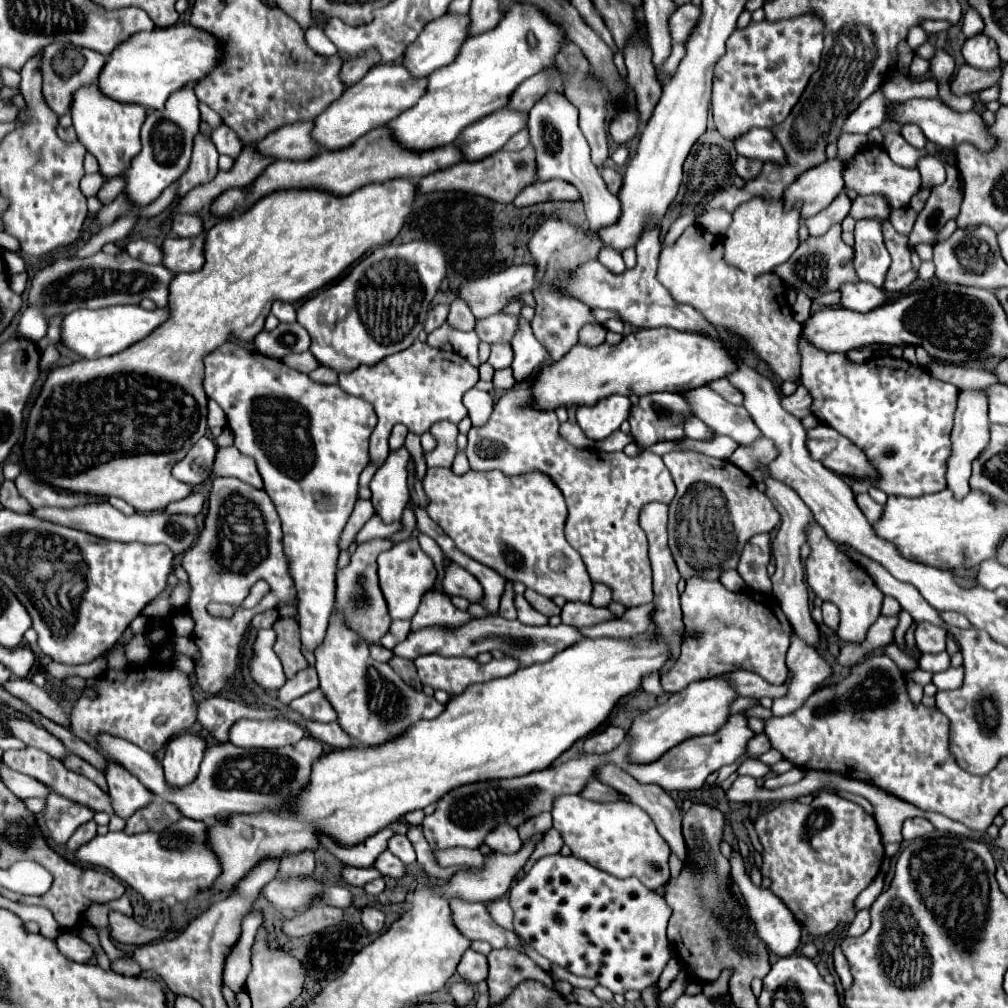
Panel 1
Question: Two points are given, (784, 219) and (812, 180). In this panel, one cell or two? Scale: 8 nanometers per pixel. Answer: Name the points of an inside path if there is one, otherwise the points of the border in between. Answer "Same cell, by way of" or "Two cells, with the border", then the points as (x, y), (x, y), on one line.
Two cells, with the border (783, 197), (784, 202), (786, 203), (786, 206), (788, 208), (796, 205)

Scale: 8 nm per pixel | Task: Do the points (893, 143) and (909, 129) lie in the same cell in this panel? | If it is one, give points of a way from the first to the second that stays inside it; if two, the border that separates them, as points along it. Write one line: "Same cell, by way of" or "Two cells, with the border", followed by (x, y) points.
Two cells, with the border (900, 133), (904, 137), (904, 140), (908, 142), (909, 145), (912, 145), (914, 148), (917, 149), (925, 148), (926, 144), (929, 141)

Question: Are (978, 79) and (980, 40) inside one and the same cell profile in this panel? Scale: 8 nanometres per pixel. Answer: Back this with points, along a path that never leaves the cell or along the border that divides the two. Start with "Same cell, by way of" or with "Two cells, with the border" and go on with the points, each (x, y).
Two cells, with the border (966, 63), (970, 66), (973, 66), (974, 68), (978, 68), (978, 70), (985, 70), (986, 72), (993, 72), (1001, 69)

